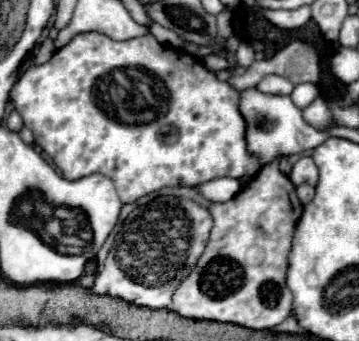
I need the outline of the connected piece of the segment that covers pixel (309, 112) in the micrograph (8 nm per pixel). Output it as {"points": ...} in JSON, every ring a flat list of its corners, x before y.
{"points":[[322,99,314,101,312,105,308,105,302,113,304,113,304,119,316,129,324,129,332,119,332,113,330,113,330,109,326,107,326,103]]}

